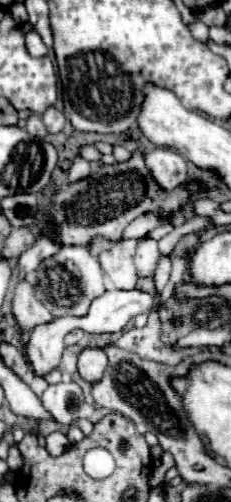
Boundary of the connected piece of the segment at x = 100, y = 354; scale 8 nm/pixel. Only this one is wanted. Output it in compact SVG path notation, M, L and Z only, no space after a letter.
M85 348L79 354L79 374L87 382L97 382L107 368L107 354L101 348Z

